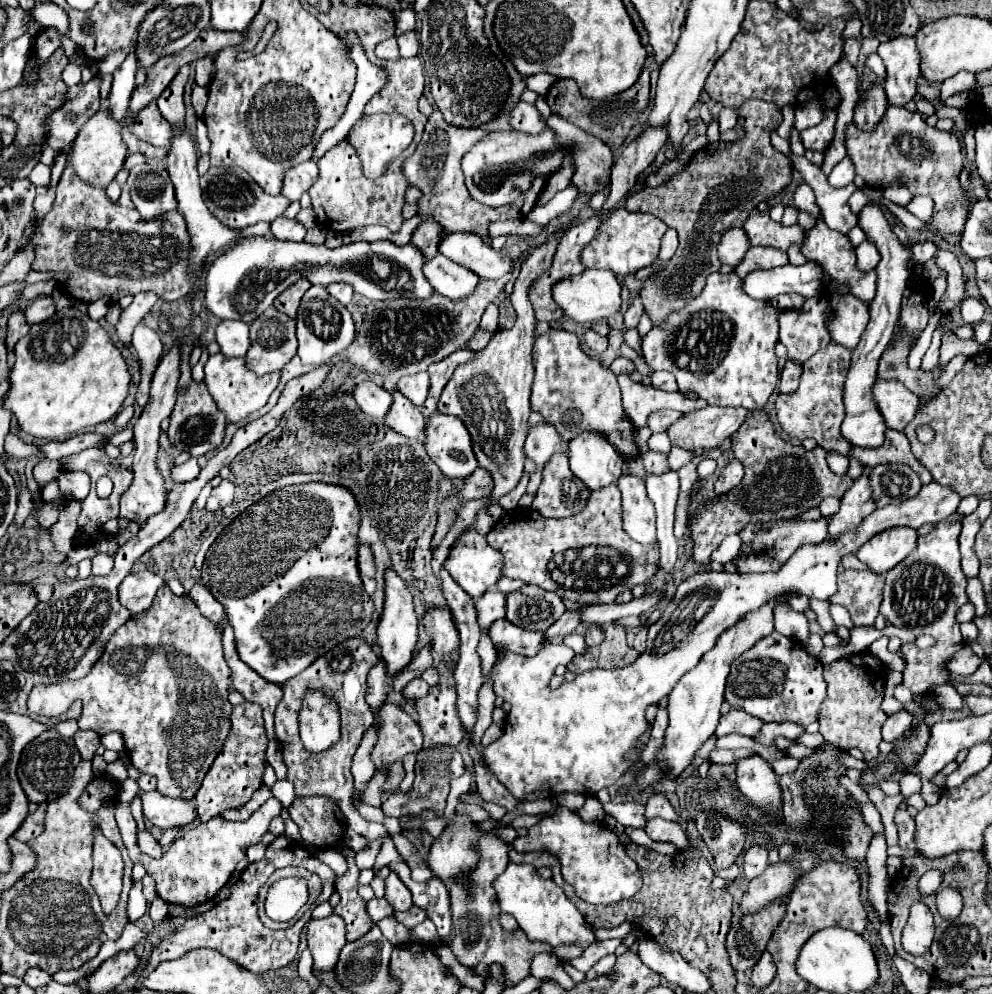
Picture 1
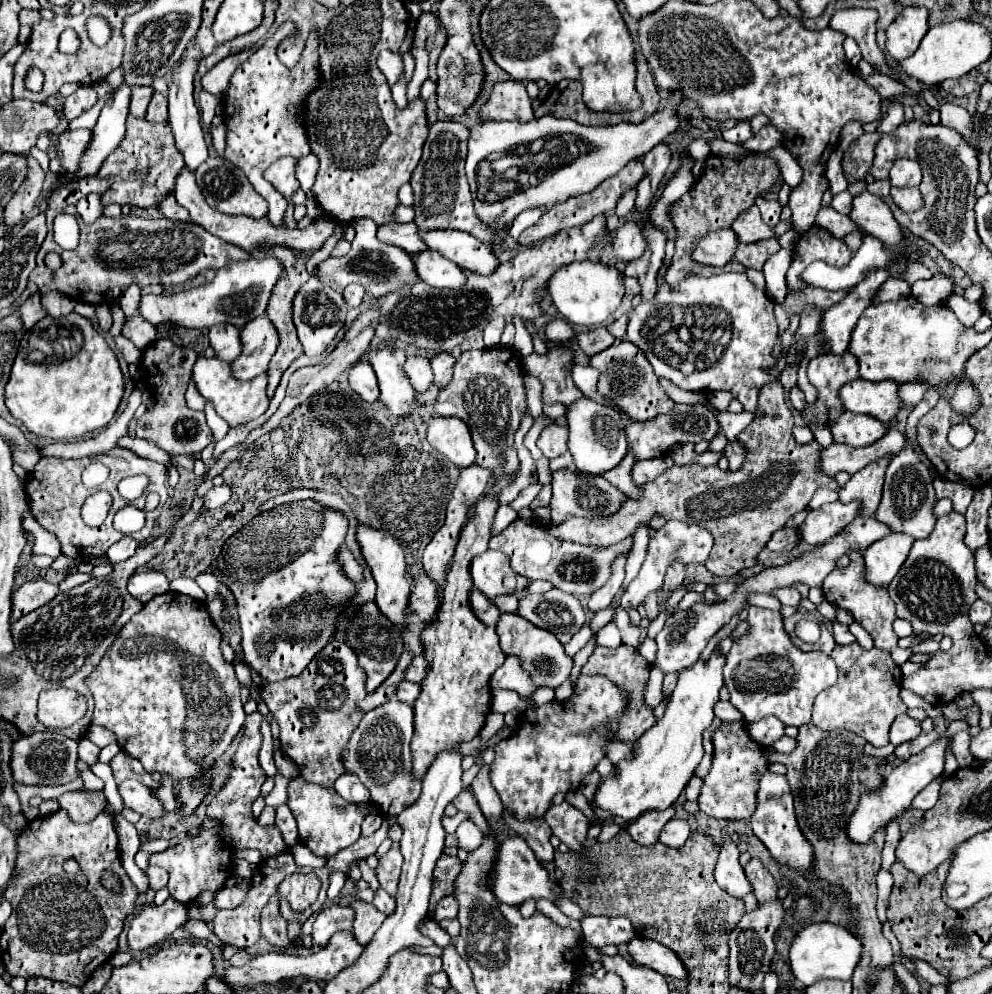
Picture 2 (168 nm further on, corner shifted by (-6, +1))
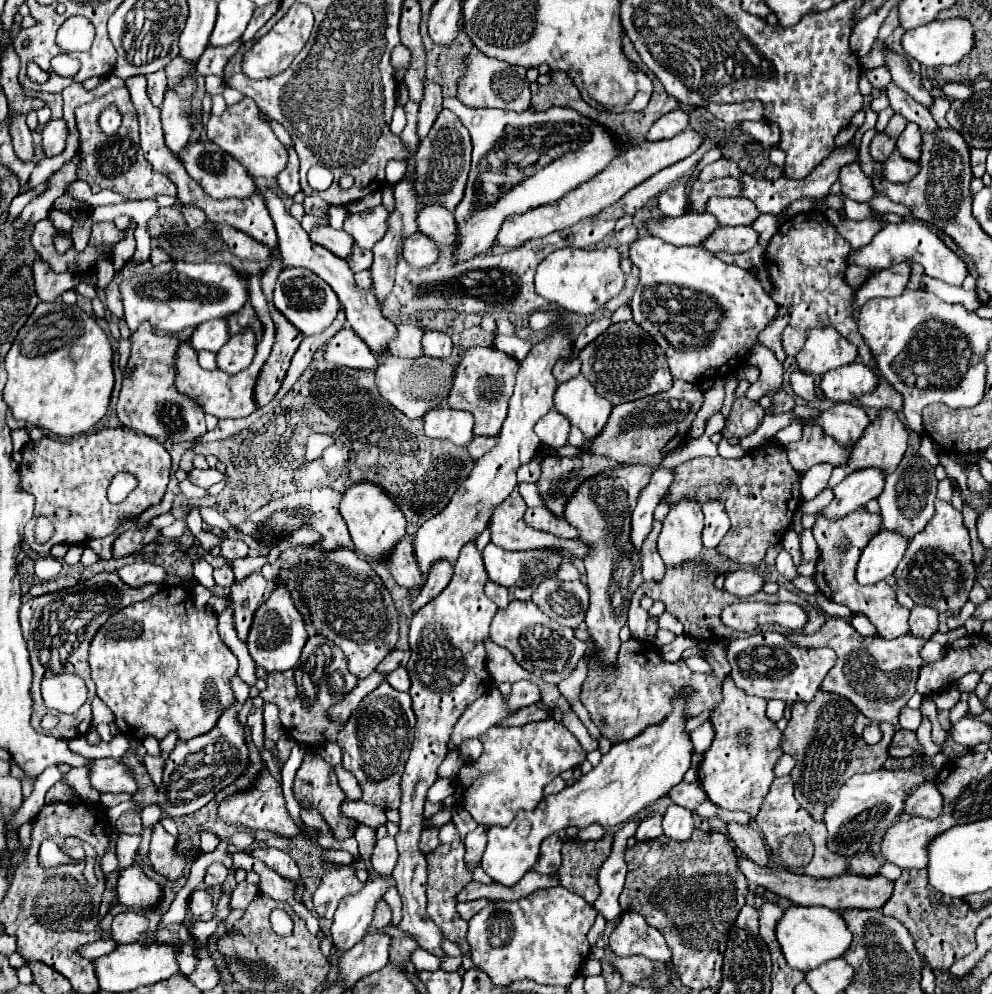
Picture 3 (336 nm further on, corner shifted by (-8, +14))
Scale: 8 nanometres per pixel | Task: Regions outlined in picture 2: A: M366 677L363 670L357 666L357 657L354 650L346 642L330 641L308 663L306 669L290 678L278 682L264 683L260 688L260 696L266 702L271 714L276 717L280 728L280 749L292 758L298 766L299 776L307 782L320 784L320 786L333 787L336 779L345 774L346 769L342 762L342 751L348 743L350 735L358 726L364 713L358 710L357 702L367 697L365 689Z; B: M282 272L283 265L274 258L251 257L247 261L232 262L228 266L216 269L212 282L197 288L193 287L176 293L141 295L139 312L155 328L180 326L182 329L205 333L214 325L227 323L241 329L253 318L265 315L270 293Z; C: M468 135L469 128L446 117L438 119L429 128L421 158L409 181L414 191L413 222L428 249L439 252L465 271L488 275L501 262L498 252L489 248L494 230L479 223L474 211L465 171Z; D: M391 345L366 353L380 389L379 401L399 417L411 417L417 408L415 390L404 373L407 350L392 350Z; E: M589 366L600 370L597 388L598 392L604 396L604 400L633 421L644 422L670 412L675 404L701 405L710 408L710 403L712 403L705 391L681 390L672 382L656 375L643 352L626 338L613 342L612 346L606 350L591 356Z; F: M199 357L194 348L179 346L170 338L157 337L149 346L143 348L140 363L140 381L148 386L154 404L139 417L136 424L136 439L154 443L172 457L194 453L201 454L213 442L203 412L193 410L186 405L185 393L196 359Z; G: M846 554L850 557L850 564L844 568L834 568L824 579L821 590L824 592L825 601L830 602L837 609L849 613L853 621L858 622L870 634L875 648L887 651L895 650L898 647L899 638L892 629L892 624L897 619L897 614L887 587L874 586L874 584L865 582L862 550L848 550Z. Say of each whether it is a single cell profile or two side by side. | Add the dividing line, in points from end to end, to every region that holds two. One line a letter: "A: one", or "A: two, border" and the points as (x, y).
A: one
B: one
C: two, border (420, 232), (436, 228), (459, 229), (471, 233), (488, 245)
D: one
E: two, border (659, 377), (658, 382), (660, 386), (675, 403)
F: one
G: one

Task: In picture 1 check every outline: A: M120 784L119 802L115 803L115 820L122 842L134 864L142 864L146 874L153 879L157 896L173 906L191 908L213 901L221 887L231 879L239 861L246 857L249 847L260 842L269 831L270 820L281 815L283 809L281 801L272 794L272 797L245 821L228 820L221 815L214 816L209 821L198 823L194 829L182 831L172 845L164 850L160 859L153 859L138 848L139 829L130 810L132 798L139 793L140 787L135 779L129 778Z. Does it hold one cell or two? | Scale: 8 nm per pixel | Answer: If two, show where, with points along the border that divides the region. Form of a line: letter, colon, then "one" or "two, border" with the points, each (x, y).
A: one

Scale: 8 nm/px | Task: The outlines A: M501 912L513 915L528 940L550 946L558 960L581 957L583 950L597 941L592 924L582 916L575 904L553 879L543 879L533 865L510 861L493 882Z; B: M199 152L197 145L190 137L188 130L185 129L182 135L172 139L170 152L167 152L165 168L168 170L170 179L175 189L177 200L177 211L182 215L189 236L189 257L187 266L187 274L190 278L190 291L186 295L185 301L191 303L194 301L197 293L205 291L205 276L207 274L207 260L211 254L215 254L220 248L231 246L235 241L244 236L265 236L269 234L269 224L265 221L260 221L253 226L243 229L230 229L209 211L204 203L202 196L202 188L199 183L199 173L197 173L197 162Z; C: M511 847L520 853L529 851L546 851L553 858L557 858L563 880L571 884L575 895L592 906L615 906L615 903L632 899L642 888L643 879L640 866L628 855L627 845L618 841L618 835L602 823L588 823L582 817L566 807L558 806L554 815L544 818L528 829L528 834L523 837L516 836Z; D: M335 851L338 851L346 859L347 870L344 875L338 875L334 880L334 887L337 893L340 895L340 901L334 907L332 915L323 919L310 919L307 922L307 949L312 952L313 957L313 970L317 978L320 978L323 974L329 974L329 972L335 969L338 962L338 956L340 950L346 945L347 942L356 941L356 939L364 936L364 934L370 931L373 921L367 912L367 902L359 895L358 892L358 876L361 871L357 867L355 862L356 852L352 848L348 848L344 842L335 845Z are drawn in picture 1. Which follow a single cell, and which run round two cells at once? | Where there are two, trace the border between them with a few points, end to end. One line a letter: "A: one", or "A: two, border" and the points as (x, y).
A: two, border (553, 950), (558, 945), (578, 945), (582, 950)
B: one
C: one
D: two, border (333, 912), (343, 921), (344, 935), (347, 941)

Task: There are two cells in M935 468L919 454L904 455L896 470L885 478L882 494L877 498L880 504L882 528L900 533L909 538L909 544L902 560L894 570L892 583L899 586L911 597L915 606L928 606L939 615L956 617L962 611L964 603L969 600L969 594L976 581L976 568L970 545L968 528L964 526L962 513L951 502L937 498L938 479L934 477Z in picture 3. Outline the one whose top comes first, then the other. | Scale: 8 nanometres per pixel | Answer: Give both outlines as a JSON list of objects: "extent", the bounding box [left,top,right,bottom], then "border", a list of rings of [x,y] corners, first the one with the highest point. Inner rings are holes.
[{"extent":[877,454,939,538],"border":[[[919,454],[904,455],[902,457],[896,470],[886,476],[882,494],[877,498],[880,504],[879,515],[882,518],[882,528],[911,538],[928,525],[935,514],[934,500],[937,499],[937,487],[939,485],[938,479],[934,477],[934,470],[935,468]]]},{"extent":[892,500,976,617],"border":[[[934,500],[935,514],[922,531],[909,538],[902,560],[894,570],[892,583],[911,597],[915,606],[928,606],[939,615],[956,617],[976,581],[976,568],[970,545],[968,528],[964,526],[962,513],[951,502]]]}]

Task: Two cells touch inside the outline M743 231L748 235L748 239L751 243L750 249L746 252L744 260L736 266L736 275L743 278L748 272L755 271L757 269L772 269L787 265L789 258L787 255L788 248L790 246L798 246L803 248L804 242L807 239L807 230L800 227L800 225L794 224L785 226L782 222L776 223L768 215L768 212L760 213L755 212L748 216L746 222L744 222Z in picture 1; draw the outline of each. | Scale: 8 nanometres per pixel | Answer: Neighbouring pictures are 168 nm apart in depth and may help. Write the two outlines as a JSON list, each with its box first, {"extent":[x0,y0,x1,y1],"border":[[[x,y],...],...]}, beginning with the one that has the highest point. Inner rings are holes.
[{"extent":[743,212,807,251],"border":[[[755,212],[744,222],[743,231],[748,235],[751,246],[772,247],[773,249],[788,251],[790,246],[803,248],[807,239],[807,230],[794,224],[785,226],[776,223],[768,212]]]},{"extent":[736,246,789,278],"border":[[[750,246],[744,260],[736,266],[736,275],[743,278],[748,272],[757,269],[772,269],[787,265],[789,258],[786,251],[773,249],[772,247]]]}]

